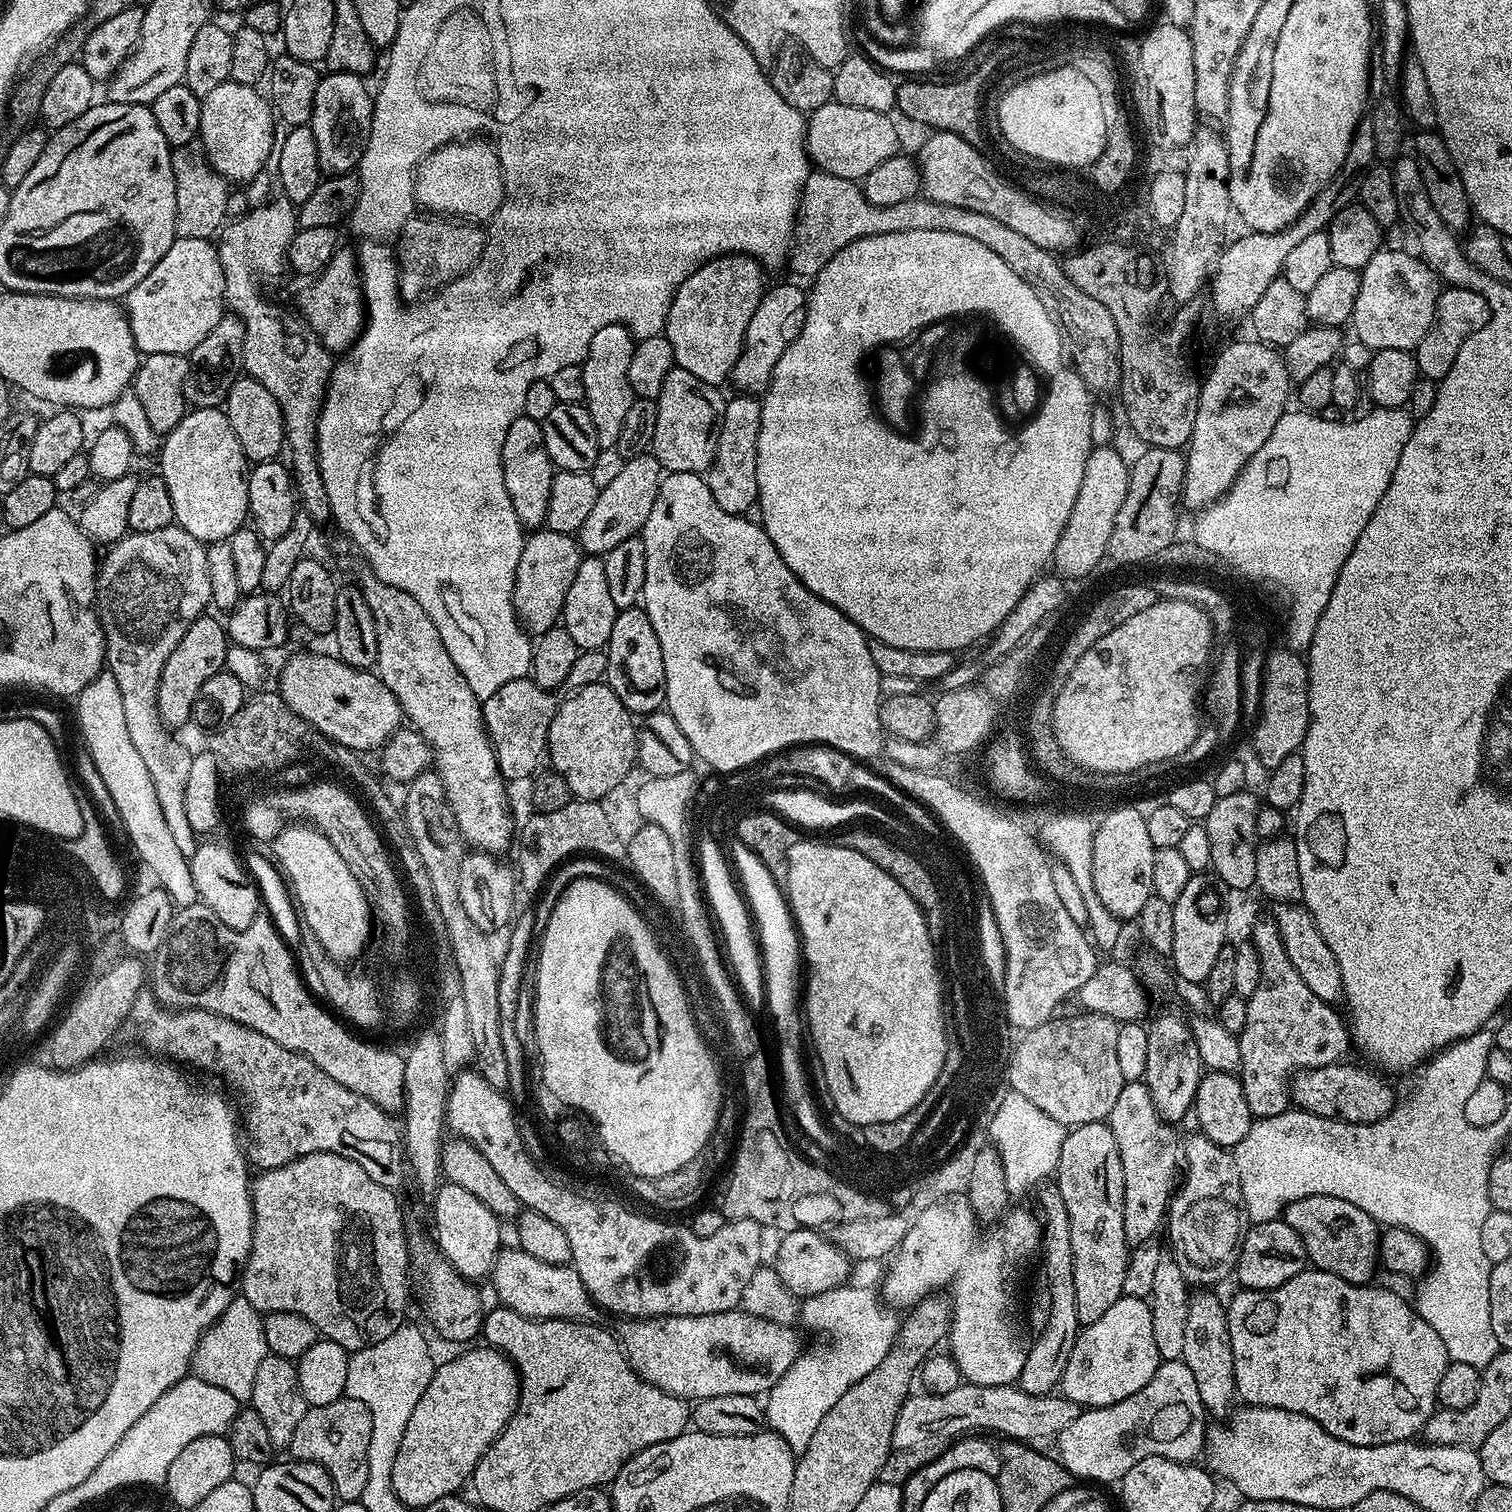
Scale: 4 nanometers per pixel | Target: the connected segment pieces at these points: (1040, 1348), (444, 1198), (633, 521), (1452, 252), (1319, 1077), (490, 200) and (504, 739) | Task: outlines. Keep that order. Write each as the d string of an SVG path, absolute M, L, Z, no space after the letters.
M1045 1183L1039 1192L1038 1219L1042 1225L1040 1241L1042 1257L1044 1256L1044 1272L1049 1280L1048 1317L1045 1318L1036 1341L1033 1344L1031 1341L1030 1347L1025 1351L1018 1386L1026 1394L1046 1396L1057 1391L1062 1374L1066 1370L1066 1362L1070 1358L1070 1350L1074 1350L1082 1325L1074 1306L1074 1250L1070 1250L1070 1218L1066 1202L1055 1183Z
M444 1182L437 1187L432 1204L432 1220L436 1223L435 1247L454 1266L454 1270L465 1280L480 1282L492 1270L496 1253L501 1251L499 1240L501 1221L489 1208L482 1206L474 1194L462 1190L462 1186Z
M651 453L625 459L621 473L608 486L600 489L593 509L577 533L581 551L585 555L603 557L626 538L637 535L650 516L663 477L660 463Z
M1402 154L1393 161L1392 177L1394 178L1394 196L1397 199L1399 210L1399 221L1406 224L1414 236L1418 246L1417 253L1424 263L1431 266L1437 277L1449 287L1462 288L1482 294L1491 299L1492 292L1506 292L1508 286L1500 280L1496 280L1492 275L1478 270L1476 266L1465 256L1463 245L1457 233L1446 226L1442 218L1439 217L1430 196L1423 185L1421 171L1418 170L1415 157Z
M1341 1062L1338 1064L1327 1064L1326 1066L1318 1066L1317 1068L1305 1068L1303 1072L1296 1073L1290 1081L1290 1100L1299 1111L1309 1112L1310 1114L1318 1114L1322 1118L1330 1118L1331 1120L1341 1120L1347 1124L1373 1124L1382 1118L1386 1118L1391 1114L1393 1108L1398 1103L1398 1095L1392 1089L1392 1084L1379 1071L1373 1070L1371 1067L1359 1068L1356 1064L1348 1064L1349 1062Z
M460 138L451 144L443 144L438 150L434 150L420 161L416 175L412 181L411 195L432 214L443 214L448 218L463 218L468 222L491 221L492 215L500 209L500 203L504 197L504 179L502 178L502 166L495 147L484 140L468 140L472 138Z
M525 678L506 682L506 686L494 690L494 694L482 702L484 730L488 733L498 770L505 781L524 780L529 775L528 780L540 768L540 760L542 764L546 756L550 722L558 707L556 695L555 691L538 686L531 678Z

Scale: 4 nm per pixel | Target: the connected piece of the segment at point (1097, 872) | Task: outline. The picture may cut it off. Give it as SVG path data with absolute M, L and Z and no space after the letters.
M1116 808L1105 814L1101 824L1095 825L1094 888L1098 890L1098 898L1102 898L1106 910L1122 922L1135 921L1142 906L1146 906L1146 898L1154 894L1152 883L1157 848L1154 842L1150 842L1147 821L1147 815L1136 808Z

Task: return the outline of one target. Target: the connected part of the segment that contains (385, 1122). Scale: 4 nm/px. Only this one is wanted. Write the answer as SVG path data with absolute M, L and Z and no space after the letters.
M141 991L140 997L134 1002L126 1022L134 1022L138 1028L135 1043L145 1053L184 1066L191 1066L201 1073L213 1072L221 1076L234 1091L240 1095L244 1103L242 1108L242 1128L252 1139L250 1144L250 1160L257 1169L267 1170L286 1166L292 1160L315 1152L333 1152L342 1154L342 1158L350 1158L374 1178L382 1186L393 1190L399 1189L400 1179L406 1176L406 1161L402 1147L402 1132L389 1113L382 1111L374 1102L354 1094L354 1090L346 1090L330 1074L318 1070L310 1058L298 1054L294 1050L286 1050L286 1046L278 1046L274 1038L266 1038L266 1034L258 1034L258 1030L250 1030L230 1018L222 1018L218 1014L210 1014L197 1008L169 1007L157 1002L151 991Z

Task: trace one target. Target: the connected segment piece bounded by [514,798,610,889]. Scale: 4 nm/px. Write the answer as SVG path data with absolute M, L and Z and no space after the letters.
M572 798L568 804L558 810L549 812L537 811L524 824L524 829L519 829L518 844L520 840L520 853L514 859L514 871L518 877L521 889L540 888L544 879L563 862L567 856L589 848L592 854L604 852L610 843L610 835L606 824L605 815L599 802L591 800L577 800Z

